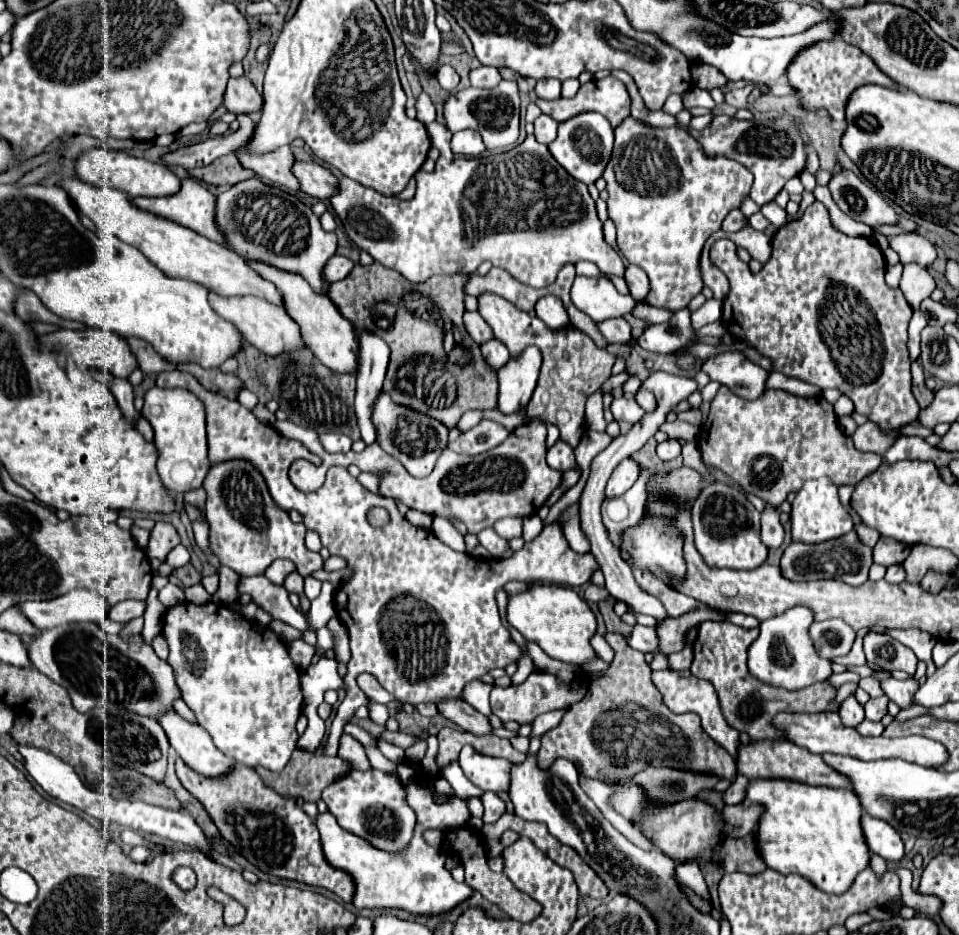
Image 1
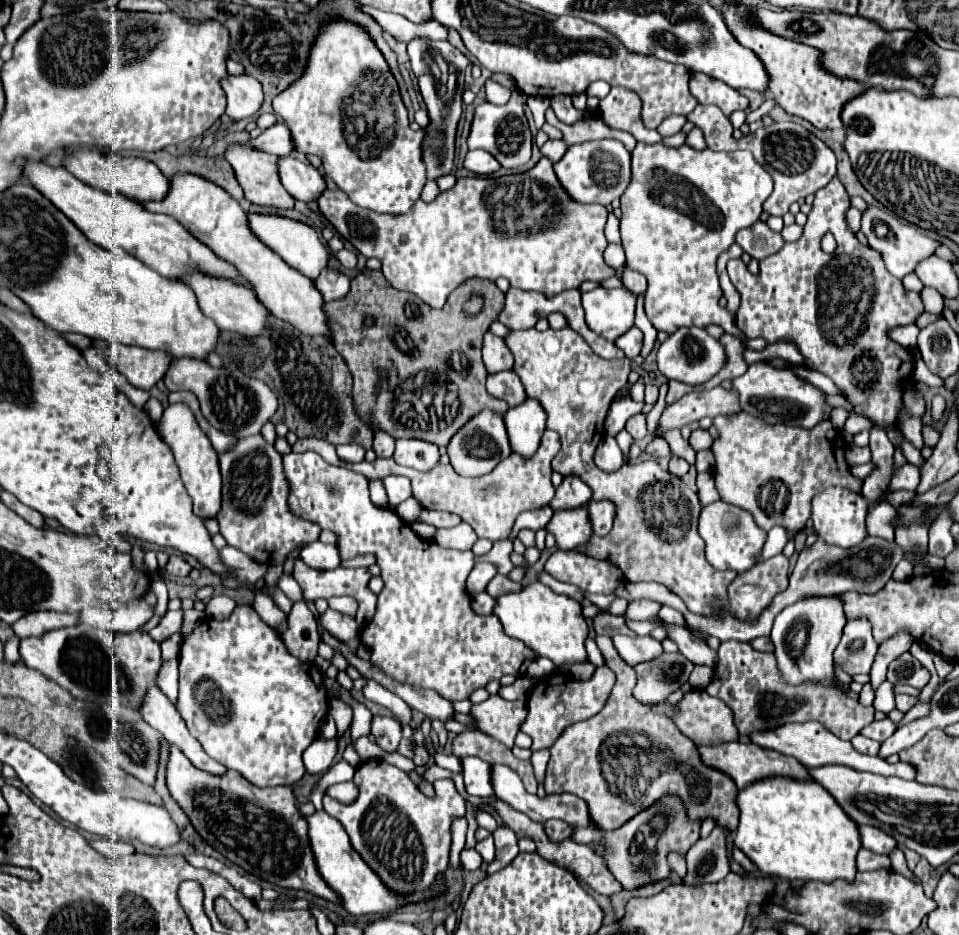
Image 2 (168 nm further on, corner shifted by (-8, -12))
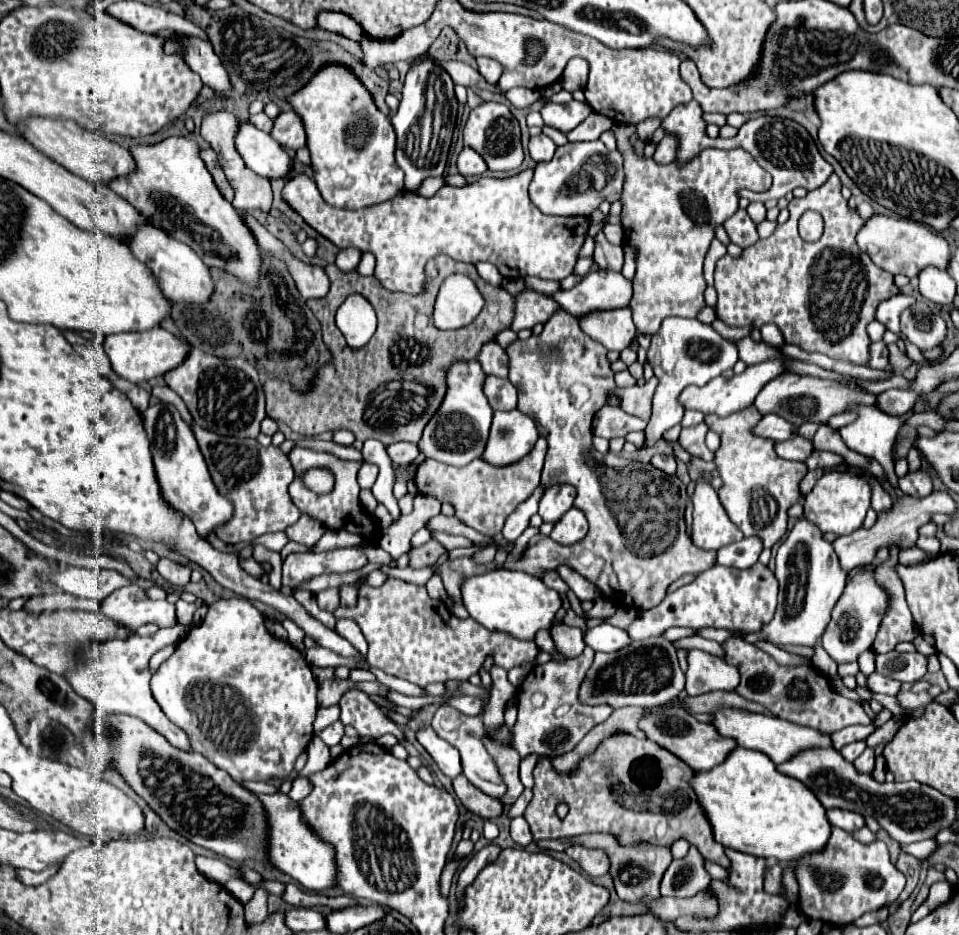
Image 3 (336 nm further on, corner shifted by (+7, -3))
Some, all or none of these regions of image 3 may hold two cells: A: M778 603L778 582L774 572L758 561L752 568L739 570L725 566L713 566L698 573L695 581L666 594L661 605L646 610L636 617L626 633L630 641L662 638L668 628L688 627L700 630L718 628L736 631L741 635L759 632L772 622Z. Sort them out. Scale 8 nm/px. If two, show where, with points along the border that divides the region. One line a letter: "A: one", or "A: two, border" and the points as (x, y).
A: one

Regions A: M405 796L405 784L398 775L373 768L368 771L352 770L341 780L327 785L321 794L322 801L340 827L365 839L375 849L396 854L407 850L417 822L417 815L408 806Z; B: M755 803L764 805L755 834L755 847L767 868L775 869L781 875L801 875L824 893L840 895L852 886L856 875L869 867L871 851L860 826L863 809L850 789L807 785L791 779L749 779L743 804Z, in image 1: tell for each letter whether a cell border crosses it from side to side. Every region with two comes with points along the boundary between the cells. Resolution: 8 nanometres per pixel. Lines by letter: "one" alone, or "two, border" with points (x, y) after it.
A: one
B: one

